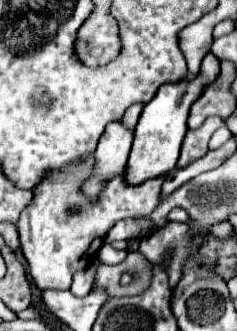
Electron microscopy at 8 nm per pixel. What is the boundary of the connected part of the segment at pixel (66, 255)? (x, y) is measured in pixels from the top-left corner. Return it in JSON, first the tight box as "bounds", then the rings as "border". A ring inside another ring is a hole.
{"bounds":[17,156,165,290],"border":[[[93,156],[77,166],[69,166],[69,170],[47,178],[47,182],[37,184],[33,188],[33,202],[21,212],[17,222],[21,252],[29,264],[29,274],[39,290],[69,290],[73,274],[85,270],[89,264],[97,260],[99,248],[105,242],[107,232],[125,218],[143,218],[149,216],[157,208],[157,194],[161,192],[161,182],[165,178],[155,178],[151,182],[143,182],[139,186],[125,186],[121,176],[107,182],[95,204],[89,204],[83,194],[79,194],[81,182],[91,174]],[[79,206],[85,208],[81,214]],[[77,208],[77,210],[71,210]],[[93,244],[93,254],[85,254]]]}

